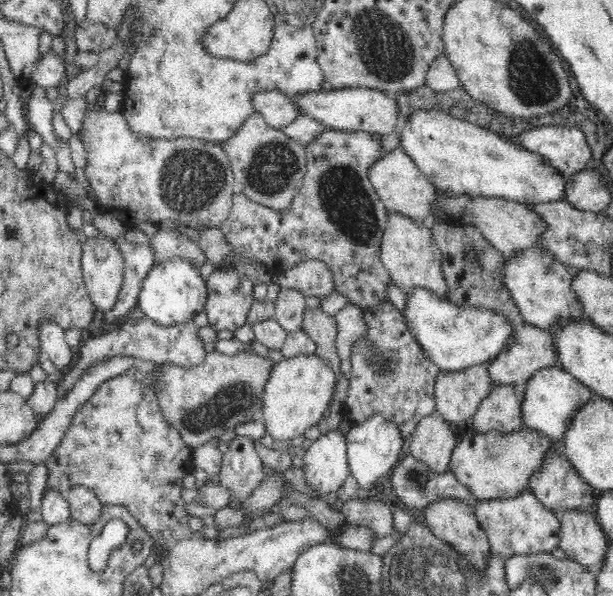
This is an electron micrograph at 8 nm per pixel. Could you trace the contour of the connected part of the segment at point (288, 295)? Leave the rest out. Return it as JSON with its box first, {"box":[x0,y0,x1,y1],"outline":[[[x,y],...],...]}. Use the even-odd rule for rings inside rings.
{"box":[274,288,305,330],"outline":[[[295,288],[282,290],[274,303],[276,321],[286,330],[301,329],[305,312],[305,294]]]}

